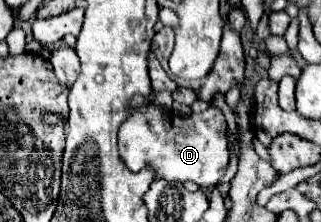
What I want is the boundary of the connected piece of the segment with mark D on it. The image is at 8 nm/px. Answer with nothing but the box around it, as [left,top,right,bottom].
[119,106,229,188]

